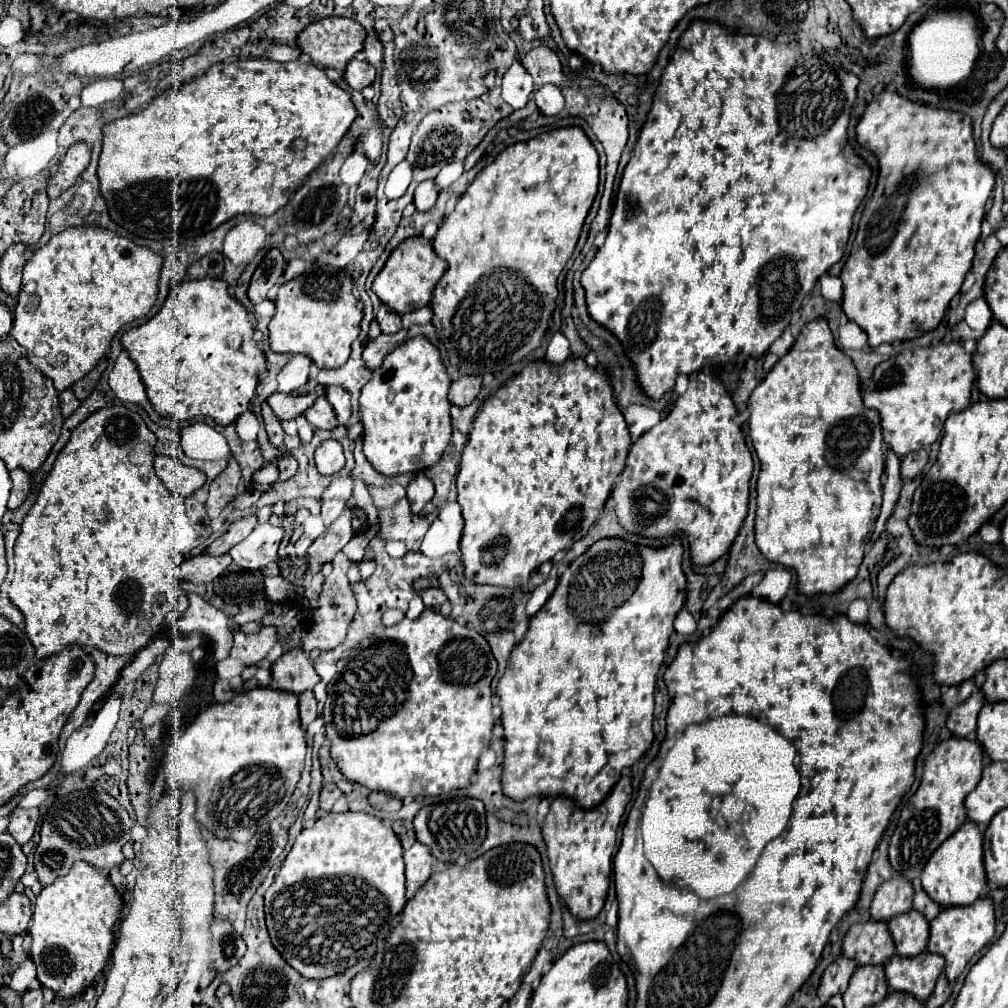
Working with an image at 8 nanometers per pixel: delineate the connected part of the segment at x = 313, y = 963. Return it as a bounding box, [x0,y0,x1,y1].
[266,813,406,979]

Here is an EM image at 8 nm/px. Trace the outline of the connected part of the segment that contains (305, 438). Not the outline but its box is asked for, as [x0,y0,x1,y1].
[298,415,314,443]

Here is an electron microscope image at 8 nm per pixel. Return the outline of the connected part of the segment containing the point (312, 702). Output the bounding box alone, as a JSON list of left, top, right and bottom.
[298,691,318,727]

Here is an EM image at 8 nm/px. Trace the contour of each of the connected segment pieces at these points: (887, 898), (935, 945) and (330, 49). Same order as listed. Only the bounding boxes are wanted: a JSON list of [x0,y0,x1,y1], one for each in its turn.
[[870,877,914,923],[928,897,996,981],[298,17,366,71]]

